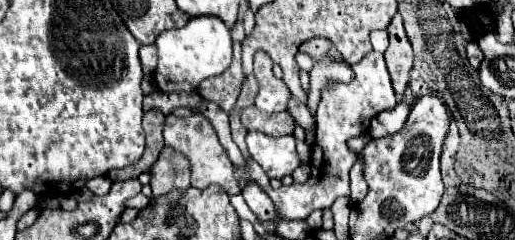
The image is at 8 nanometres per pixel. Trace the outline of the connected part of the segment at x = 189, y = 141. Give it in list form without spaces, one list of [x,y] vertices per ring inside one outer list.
[[[195,113],[191,117],[167,115],[163,137],[165,137],[165,145],[171,145],[179,151],[185,151],[185,155],[189,157],[189,161],[191,161],[191,187],[205,189],[211,183],[215,183],[215,185],[221,185],[227,191],[227,195],[239,193],[239,185],[237,185],[237,179],[233,175],[233,165],[227,157],[227,151],[221,147],[215,131],[207,123],[207,119],[203,119],[203,115],[199,115],[199,113]]]

